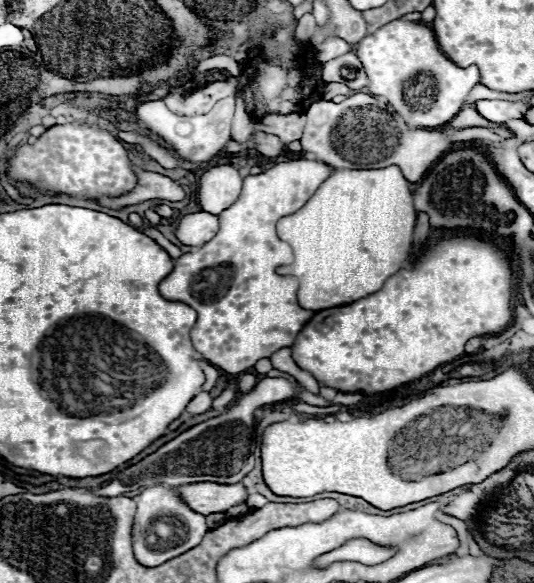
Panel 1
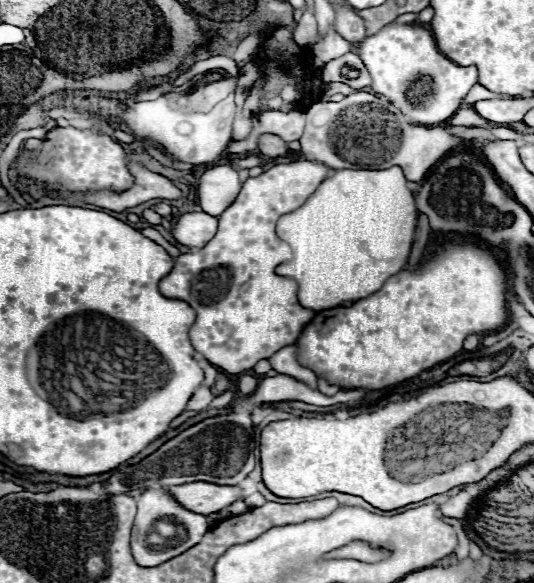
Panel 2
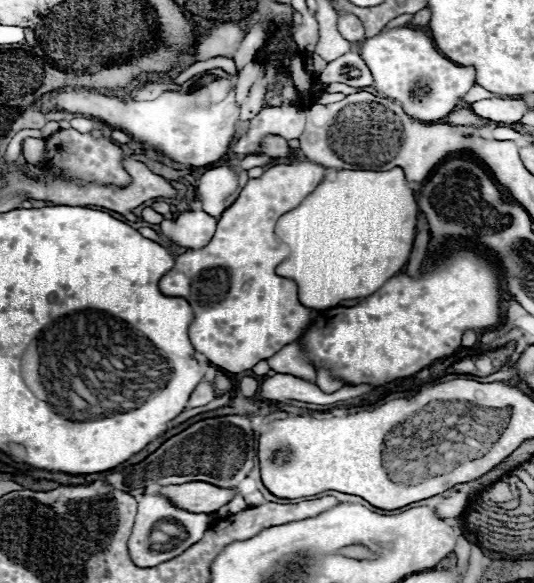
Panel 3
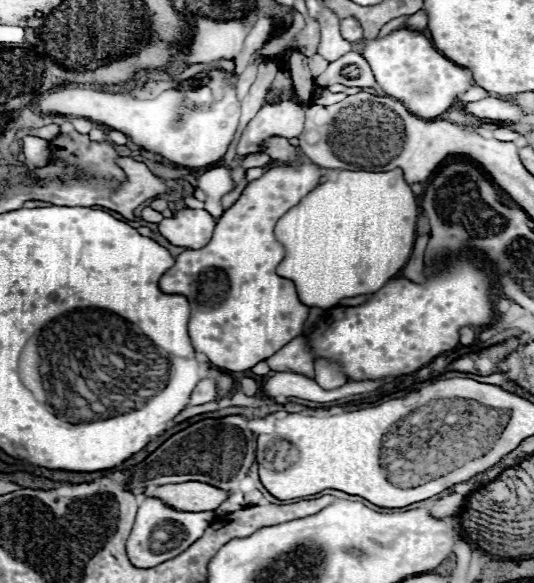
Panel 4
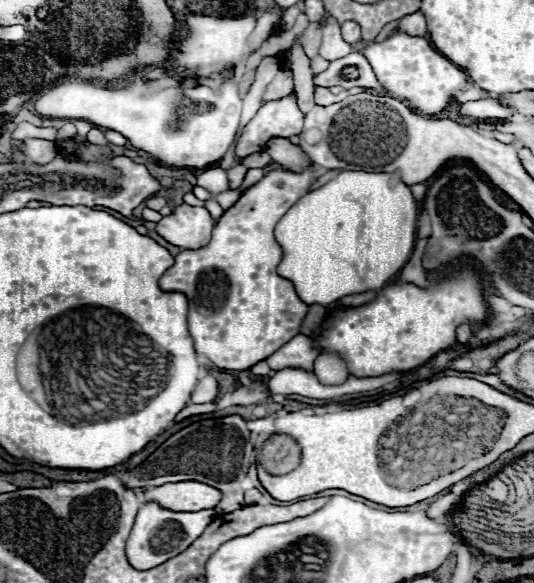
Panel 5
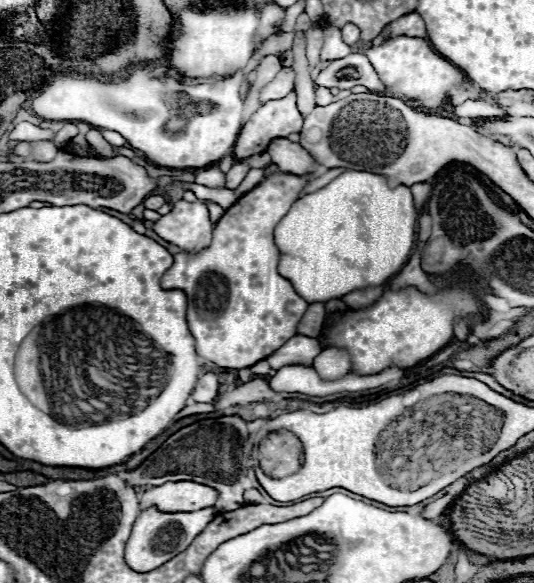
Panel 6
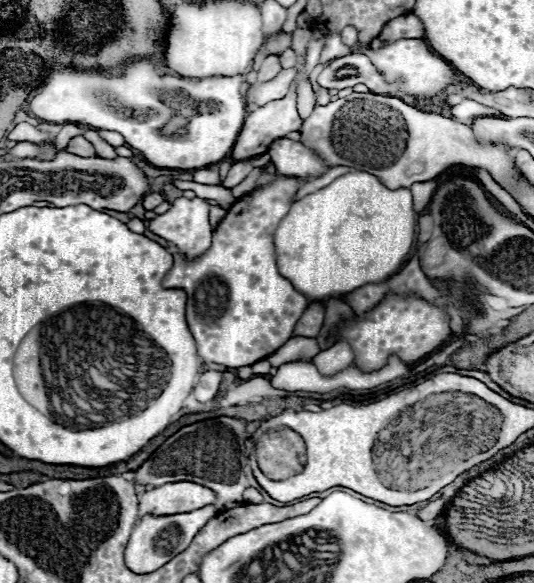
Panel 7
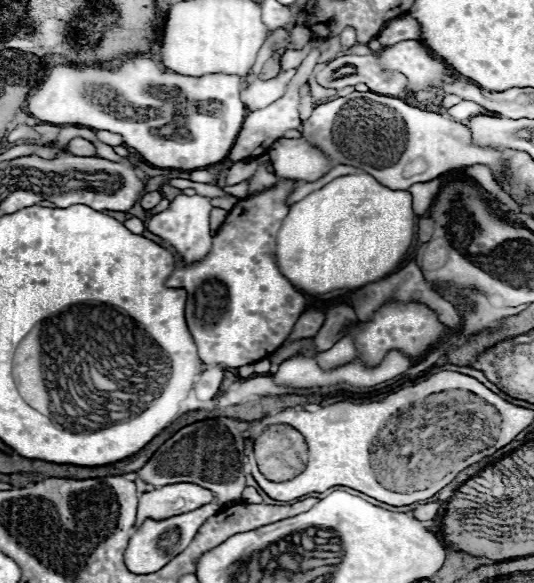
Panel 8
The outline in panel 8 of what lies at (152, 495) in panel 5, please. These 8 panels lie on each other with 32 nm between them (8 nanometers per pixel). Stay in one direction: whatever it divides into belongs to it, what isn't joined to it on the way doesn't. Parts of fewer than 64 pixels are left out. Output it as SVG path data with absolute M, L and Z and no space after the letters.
M168 484L154 492L144 492L138 502L138 518L134 528L140 528L144 520L166 520L178 514L192 512L204 504L214 502L214 494L196 484Z

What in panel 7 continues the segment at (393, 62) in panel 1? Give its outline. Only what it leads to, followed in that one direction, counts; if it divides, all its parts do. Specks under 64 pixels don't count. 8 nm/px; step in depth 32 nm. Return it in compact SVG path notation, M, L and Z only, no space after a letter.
M398 40L394 44L384 44L378 50L368 50L368 56L374 60L378 70L386 80L402 78L402 92L408 96L424 96L426 100L436 98L446 86L458 82L458 72L440 56L436 56L424 40Z

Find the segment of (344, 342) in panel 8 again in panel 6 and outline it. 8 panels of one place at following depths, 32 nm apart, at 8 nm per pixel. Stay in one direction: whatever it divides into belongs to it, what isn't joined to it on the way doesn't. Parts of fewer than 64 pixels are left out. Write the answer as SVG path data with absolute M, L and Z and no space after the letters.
M326 348L314 358L314 368L323 380L330 378L330 368L350 368L350 356L340 348Z

